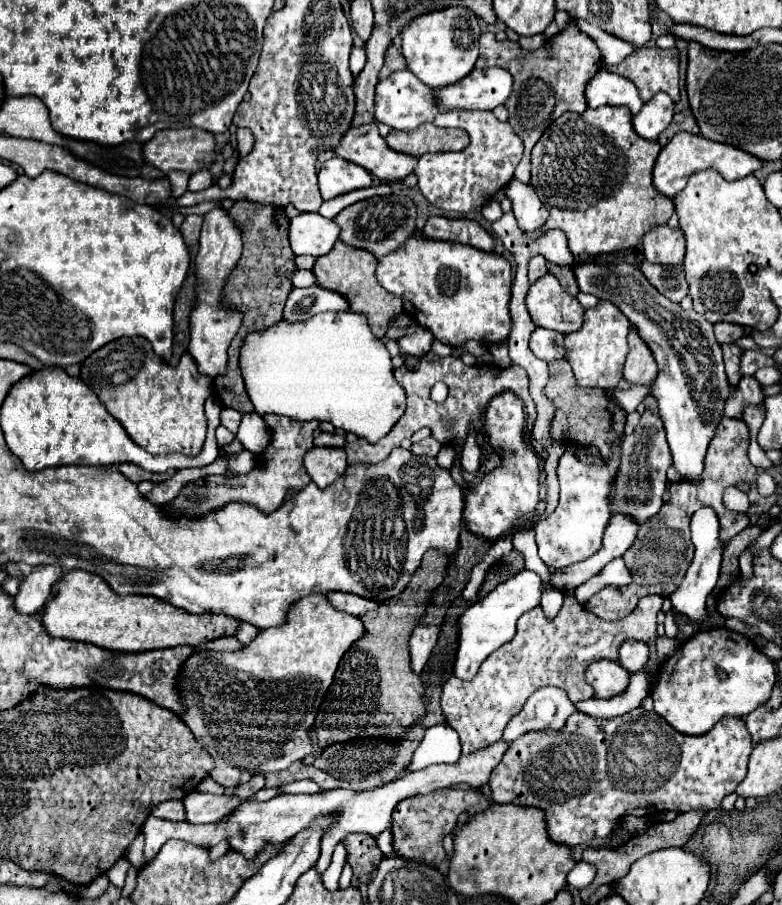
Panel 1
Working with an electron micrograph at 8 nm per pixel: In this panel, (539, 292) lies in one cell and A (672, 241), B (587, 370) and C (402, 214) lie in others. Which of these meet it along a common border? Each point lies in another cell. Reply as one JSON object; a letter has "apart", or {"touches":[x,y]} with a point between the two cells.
{"A":"apart","B":{"touches":[581,325]},"C":"apart"}

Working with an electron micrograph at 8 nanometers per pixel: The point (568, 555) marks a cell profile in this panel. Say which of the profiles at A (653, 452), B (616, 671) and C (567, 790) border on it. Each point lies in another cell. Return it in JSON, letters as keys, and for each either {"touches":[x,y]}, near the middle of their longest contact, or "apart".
{"A":{"touches":[616,474]},"B":"apart","C":"apart"}

